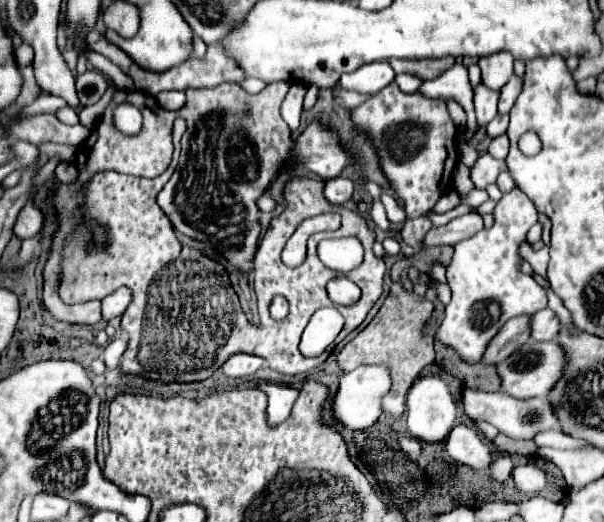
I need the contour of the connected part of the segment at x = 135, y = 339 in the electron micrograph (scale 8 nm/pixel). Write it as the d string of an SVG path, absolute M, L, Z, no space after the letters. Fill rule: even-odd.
M177 117L173 125L175 155L173 163L163 175L155 179L139 179L115 171L103 171L95 173L81 187L77 217L83 217L91 227L101 225L107 231L107 243L105 247L97 249L93 241L93 229L87 227L87 233L81 233L81 225L75 225L75 229L65 237L59 285L61 301L67 305L75 305L85 301L102 300L113 289L123 285L133 291L133 301L127 313L123 315L121 323L121 329L129 335L127 349L119 365L121 373L125 375L141 375L145 379L155 379L161 383L193 383L211 377L235 353L263 357L267 359L271 369L277 369L285 375L299 375L309 369L315 369L329 357L333 347L329 347L319 357L303 357L299 351L299 337L311 315L319 307L337 307L329 301L325 291L325 283L329 281L329 277L333 277L333 271L325 267L317 257L319 241L329 237L351 235L357 237L365 247L363 263L347 273L347 277L361 287L361 299L351 307L337 307L345 317L345 327L337 339L343 341L347 333L351 333L355 327L363 323L369 309L381 295L385 267L381 259L373 255L373 231L367 227L365 219L357 211L341 207L341 227L335 233L317 233L317 236L311 236L308 240L306 260L301 267L291 269L283 265L279 255L287 239L293 235L295 227L307 217L333 211L333 203L329 203L323 197L323 183L293 177L283 191L287 199L287 209L271 219L269 231L261 239L255 257L255 293L261 323L247 323L225 269L209 257L201 255L201 251L183 247L175 237L169 217L157 205L157 193L163 189L163 185L169 181L177 167L179 141L185 129L185 119ZM75 237L77 241L85 243L83 251L79 253L69 251ZM275 295L283 295L289 301L289 315L283 321L273 321L269 317L269 303Z

